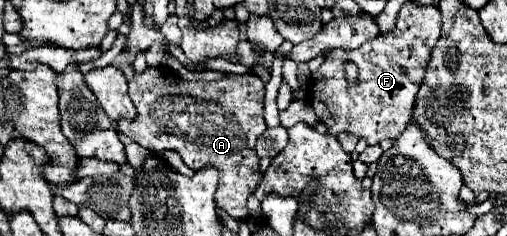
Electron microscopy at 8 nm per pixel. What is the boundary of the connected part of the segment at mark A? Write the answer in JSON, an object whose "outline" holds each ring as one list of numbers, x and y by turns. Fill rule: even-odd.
{"outline":[[147,67,145,73,131,77,131,87,129,87,129,95,139,115,131,123,123,119,117,131,131,137,149,151,167,151,167,149,177,151,183,163,191,169,203,169,207,165,215,167,219,171,219,185,215,195,217,205,235,219,245,219,249,217,247,199,251,193,255,193,255,189,263,179,259,171,259,157,255,153,255,141,267,129,263,121,263,93,265,93,263,81,255,74,229,73,222,81,205,83,205,81,181,81,173,73,169,73,167,67]]}

